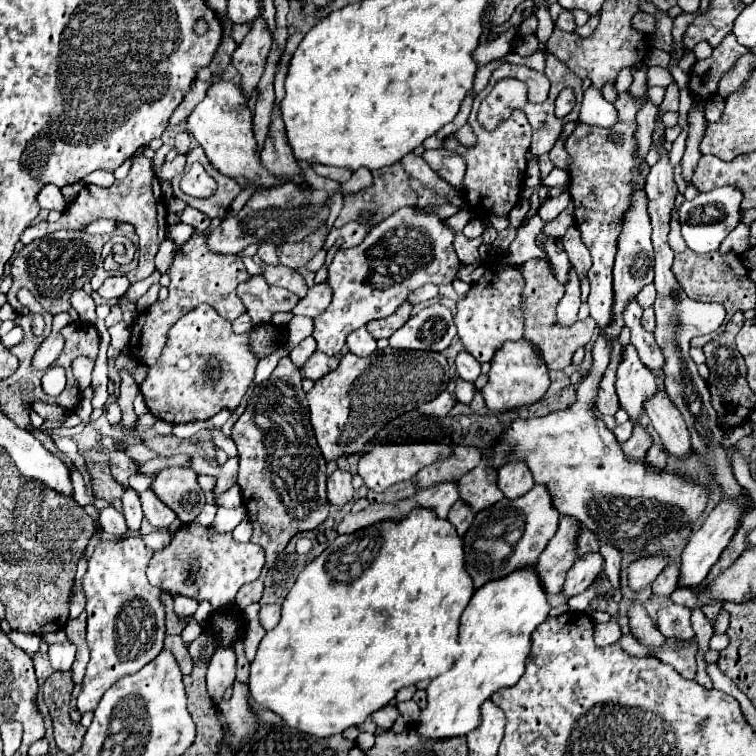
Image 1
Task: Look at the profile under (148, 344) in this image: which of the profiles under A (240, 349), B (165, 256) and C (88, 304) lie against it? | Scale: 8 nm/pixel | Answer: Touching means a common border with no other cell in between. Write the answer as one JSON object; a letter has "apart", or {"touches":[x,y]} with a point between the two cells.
{"A":{"touches":[182,316]},"B":{"touches":[172,261]},"C":"apart"}

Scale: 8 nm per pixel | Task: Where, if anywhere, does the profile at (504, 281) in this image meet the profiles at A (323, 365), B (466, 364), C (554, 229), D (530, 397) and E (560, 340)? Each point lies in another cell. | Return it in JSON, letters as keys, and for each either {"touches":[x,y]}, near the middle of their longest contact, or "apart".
{"A":"apart","B":{"touches":[473,356]},"C":"apart","D":{"touches":[505,343]},"E":{"touches":[521,301]}}

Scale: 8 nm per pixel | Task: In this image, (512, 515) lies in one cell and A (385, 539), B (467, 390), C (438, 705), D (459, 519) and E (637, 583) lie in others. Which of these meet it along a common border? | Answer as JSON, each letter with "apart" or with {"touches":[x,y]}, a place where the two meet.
{"A":{"touches":[463,565]},"B":"apart","C":{"touches":[503,577]},"D":{"touches":[470,524]},"E":"apart"}

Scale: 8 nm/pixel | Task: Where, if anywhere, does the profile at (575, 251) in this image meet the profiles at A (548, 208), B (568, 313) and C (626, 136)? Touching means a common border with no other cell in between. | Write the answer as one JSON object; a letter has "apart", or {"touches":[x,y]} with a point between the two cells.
{"A":"apart","B":{"touches":[576,271]},"C":{"touches":[586,248]}}

